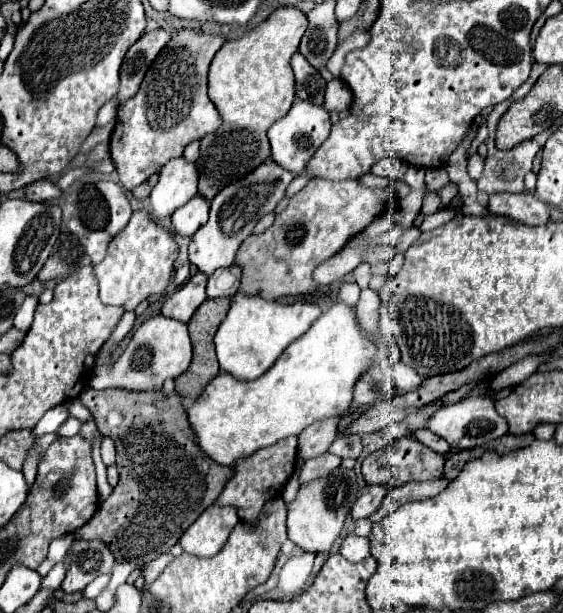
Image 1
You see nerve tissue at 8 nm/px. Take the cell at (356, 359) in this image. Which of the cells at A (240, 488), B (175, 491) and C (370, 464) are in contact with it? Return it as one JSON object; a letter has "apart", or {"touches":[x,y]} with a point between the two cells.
{"A":{"touches":[264,447]},"B":{"touches":[200,445]},"C":"apart"}

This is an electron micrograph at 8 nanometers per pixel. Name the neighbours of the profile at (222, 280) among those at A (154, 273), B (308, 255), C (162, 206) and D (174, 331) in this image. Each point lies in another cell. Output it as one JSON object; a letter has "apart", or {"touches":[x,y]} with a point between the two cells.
{"A":"apart","B":{"touches":[241,275]},"C":"apart","D":"apart"}

